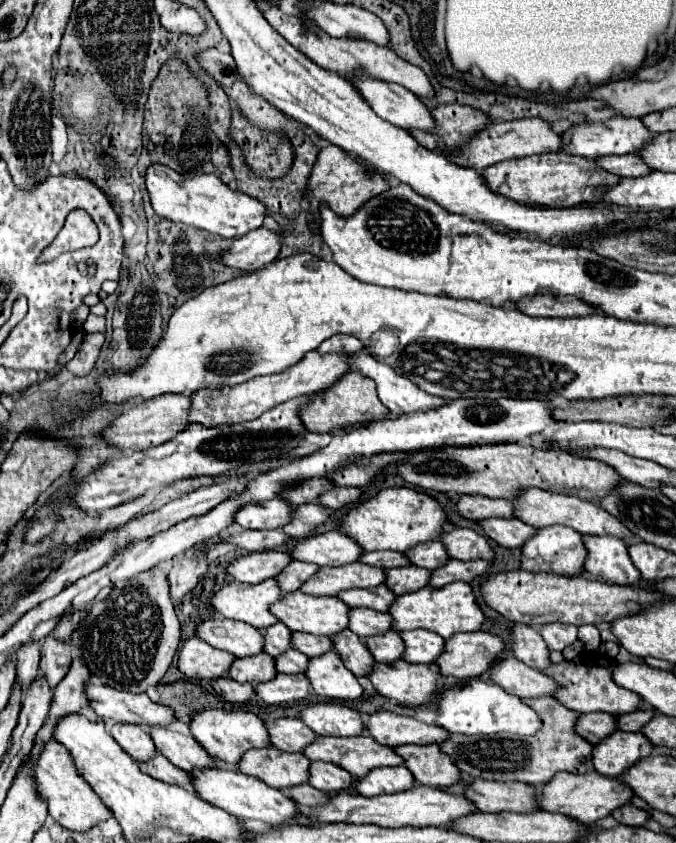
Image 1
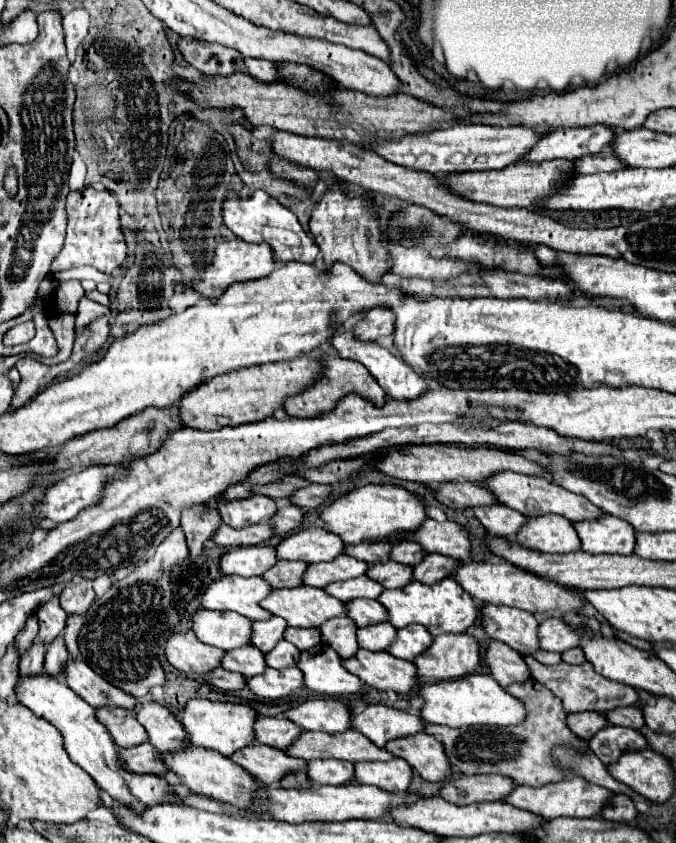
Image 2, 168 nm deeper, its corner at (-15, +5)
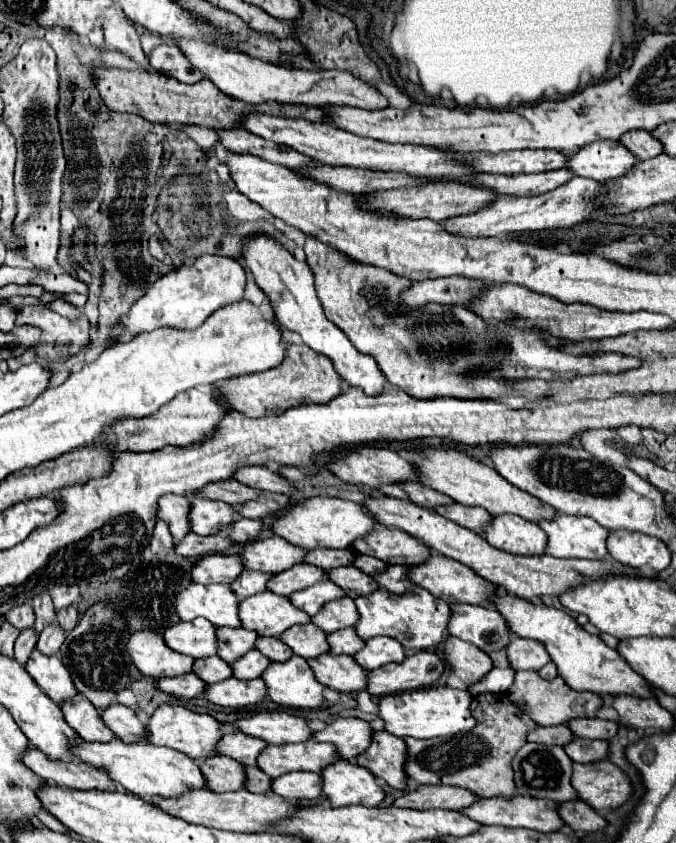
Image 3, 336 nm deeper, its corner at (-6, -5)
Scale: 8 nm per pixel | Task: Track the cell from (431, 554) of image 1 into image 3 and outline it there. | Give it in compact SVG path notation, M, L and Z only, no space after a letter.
M358 554L358 556L354 558L354 566L356 566L358 570L370 574L370 576L372 576L372 574L378 574L378 572L382 572L382 570L386 568L386 564L382 564L382 560L372 558L372 556L362 556L362 554Z

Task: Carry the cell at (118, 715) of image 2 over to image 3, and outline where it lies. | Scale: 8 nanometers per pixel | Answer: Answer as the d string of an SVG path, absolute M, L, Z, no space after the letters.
M82 694L68 698L66 702L58 704L62 710L64 720L76 734L80 734L88 742L110 742L114 734L104 726L98 710L86 700Z

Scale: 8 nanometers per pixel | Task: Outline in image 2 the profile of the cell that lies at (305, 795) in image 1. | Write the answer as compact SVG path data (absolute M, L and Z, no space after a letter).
M305 772L287 774L287 776L281 780L281 786L283 786L283 788L313 788L313 784L311 784L311 780L307 780Z

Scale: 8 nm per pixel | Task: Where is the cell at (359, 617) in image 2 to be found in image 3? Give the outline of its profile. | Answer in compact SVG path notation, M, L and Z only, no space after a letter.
M338 598L334 602L326 602L322 610L312 618L312 624L316 624L324 632L336 632L340 628L354 626L358 622L358 612L354 606L354 600Z

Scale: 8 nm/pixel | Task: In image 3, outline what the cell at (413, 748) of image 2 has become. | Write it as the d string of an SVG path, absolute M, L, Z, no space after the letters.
M374 730L366 752L356 756L358 766L370 770L376 778L382 778L388 786L406 790L406 744L402 738L394 738L386 730Z

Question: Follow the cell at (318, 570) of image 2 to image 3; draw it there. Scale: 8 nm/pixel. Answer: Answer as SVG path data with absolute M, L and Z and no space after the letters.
M298 564L292 566L290 570L284 570L282 574L274 574L266 586L266 590L280 594L280 596L290 596L296 590L302 590L306 586L316 584L318 580L326 580L326 574L322 568L318 566L310 566L310 564Z

